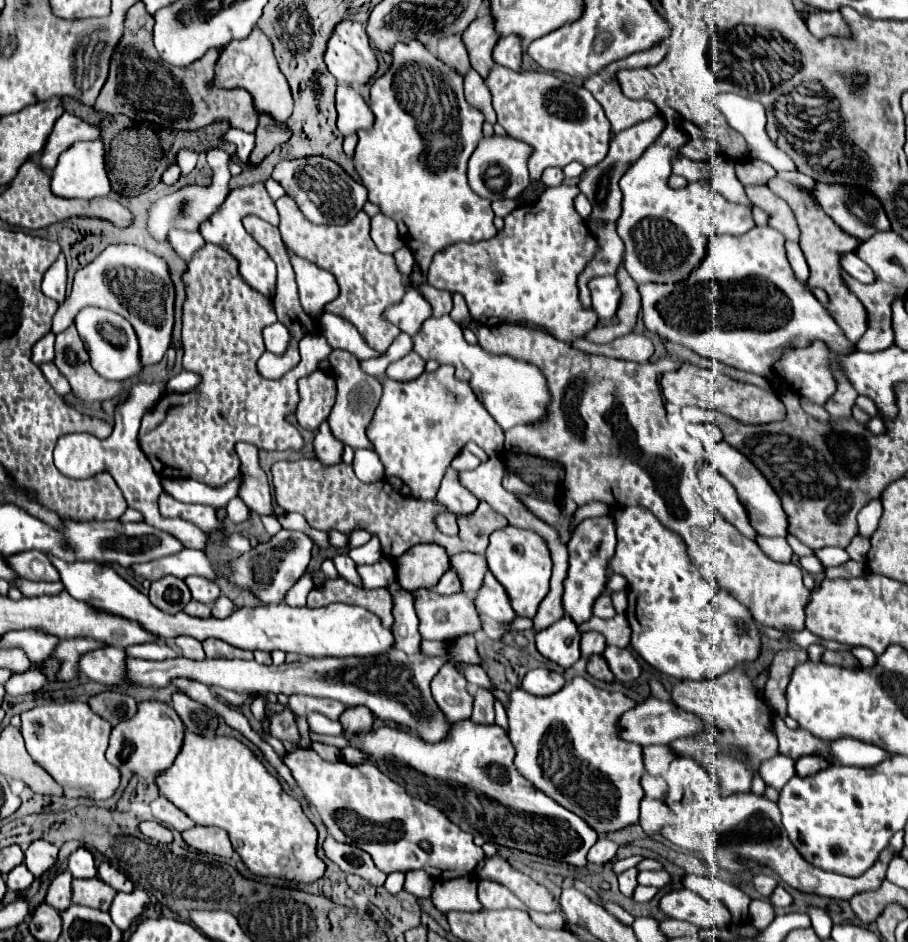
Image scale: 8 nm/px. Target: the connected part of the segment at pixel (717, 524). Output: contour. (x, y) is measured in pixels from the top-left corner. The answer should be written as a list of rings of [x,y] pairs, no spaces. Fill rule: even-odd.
[[[454,294],[454,320],[464,322],[478,338],[480,346],[488,352],[504,352],[512,356],[520,356],[522,360],[532,360],[538,368],[542,368],[548,388],[552,388],[552,404],[550,414],[544,424],[520,426],[506,432],[506,450],[526,452],[534,456],[546,456],[552,460],[564,462],[568,474],[564,476],[564,496],[574,500],[578,506],[588,504],[592,500],[604,500],[612,510],[622,510],[626,506],[644,506],[648,508],[664,526],[678,532],[688,546],[690,558],[716,574],[718,584],[726,588],[734,598],[738,598],[744,606],[750,608],[756,622],[774,628],[792,628],[802,630],[806,618],[806,604],[810,602],[810,590],[802,582],[802,570],[796,564],[782,564],[768,558],[756,542],[742,536],[714,506],[708,506],[704,498],[696,490],[696,482],[690,478],[690,470],[698,462],[698,448],[694,450],[694,442],[688,436],[678,436],[674,428],[666,420],[666,410],[662,402],[662,394],[658,388],[658,366],[652,362],[628,362],[598,354],[584,354],[572,348],[566,342],[556,340],[552,334],[536,328],[526,328],[518,324],[504,326],[484,326],[474,320],[468,312],[466,300],[460,294]],[[698,528],[694,534],[692,530]]]

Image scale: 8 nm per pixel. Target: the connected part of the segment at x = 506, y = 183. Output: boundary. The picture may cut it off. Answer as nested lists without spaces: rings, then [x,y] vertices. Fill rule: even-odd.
[[[492,136],[482,138],[478,148],[474,150],[470,162],[468,162],[468,180],[476,194],[488,198],[488,200],[502,200],[502,198],[518,198],[524,188],[530,184],[528,176],[528,156],[530,156],[528,144],[514,140],[510,136]]]

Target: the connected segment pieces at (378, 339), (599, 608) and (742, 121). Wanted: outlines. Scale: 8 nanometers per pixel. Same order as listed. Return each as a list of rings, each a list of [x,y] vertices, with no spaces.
[[[290,196],[276,200],[276,208],[280,212],[280,232],[286,246],[296,256],[332,272],[338,278],[340,294],[336,300],[326,304],[322,312],[346,318],[358,328],[360,336],[370,348],[376,352],[386,352],[392,340],[400,334],[400,328],[388,322],[382,314],[388,306],[394,306],[402,300],[402,296],[406,294],[406,278],[398,272],[392,254],[382,254],[376,250],[370,238],[370,216],[360,210],[344,226],[322,226],[310,222]]]
[[[604,594],[604,596],[600,596],[600,600],[596,600],[594,614],[600,616],[600,618],[612,618],[612,616],[616,616],[612,600],[610,600],[610,594]]]
[[[720,94],[716,98],[718,110],[724,114],[728,124],[737,130],[754,158],[772,164],[776,170],[794,170],[792,158],[780,150],[766,134],[766,114],[764,106],[752,98],[740,94]]]

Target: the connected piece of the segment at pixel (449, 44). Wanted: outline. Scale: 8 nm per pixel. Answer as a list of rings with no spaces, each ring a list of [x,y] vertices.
[[[452,34],[452,36],[440,38],[436,54],[446,64],[452,64],[452,68],[456,68],[458,72],[466,74],[470,70],[470,58],[468,58],[468,50],[462,42],[462,34]]]

